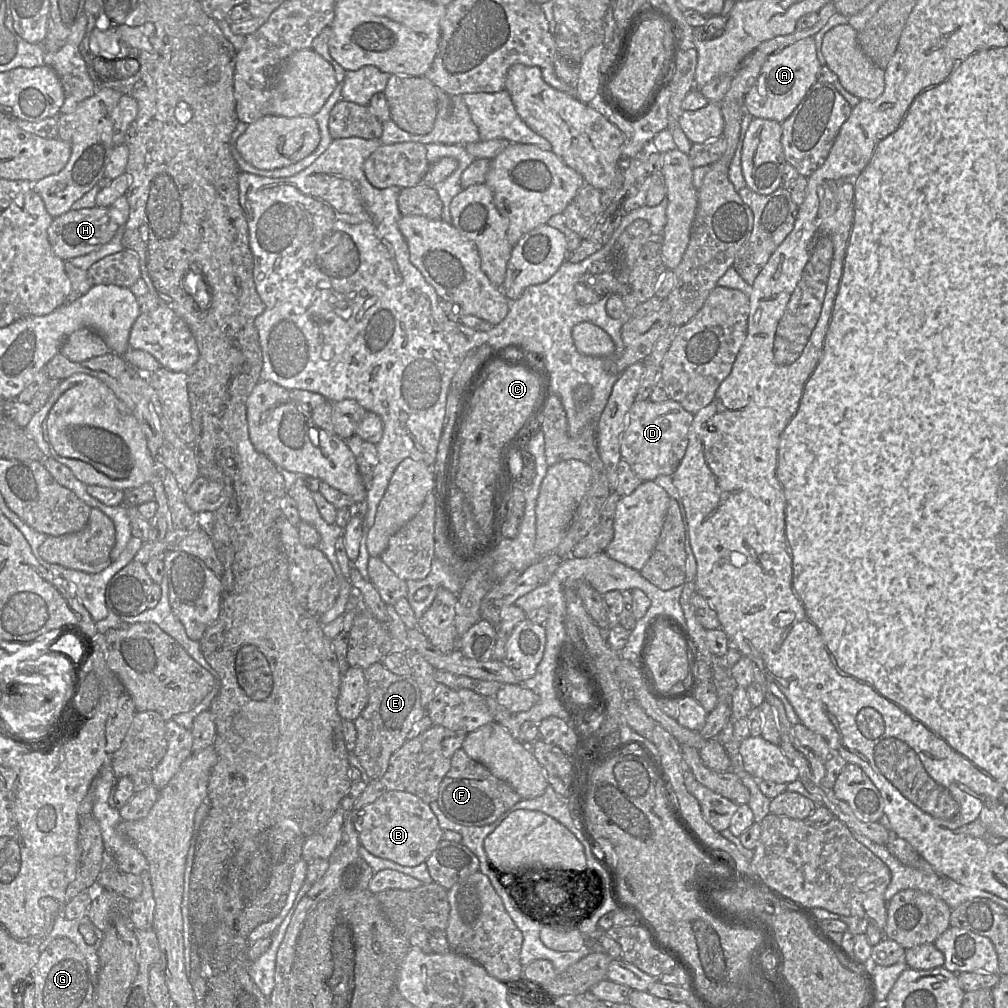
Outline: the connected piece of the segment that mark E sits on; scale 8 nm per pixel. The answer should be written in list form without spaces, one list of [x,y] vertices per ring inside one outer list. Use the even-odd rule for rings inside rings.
[[[381,662],[364,670],[369,702],[354,722],[357,731],[353,754],[358,758],[370,780],[381,778],[388,769],[390,757],[407,741],[413,724],[426,715],[421,704],[421,694],[412,676],[390,672]]]

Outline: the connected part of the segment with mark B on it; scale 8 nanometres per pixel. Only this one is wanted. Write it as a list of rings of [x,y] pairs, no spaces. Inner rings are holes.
[[[390,791],[365,805],[354,820],[360,844],[371,854],[402,866],[425,863],[443,838],[437,817],[417,796],[404,791]]]

